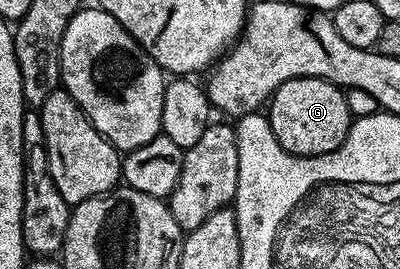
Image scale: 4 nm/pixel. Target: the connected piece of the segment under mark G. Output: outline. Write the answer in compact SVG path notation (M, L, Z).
M321 78L286 80L286 84L272 93L266 117L270 128L274 128L278 144L282 144L286 152L300 154L304 158L334 152L334 148L346 140L348 129L354 121L348 111L347 93L333 82Z

